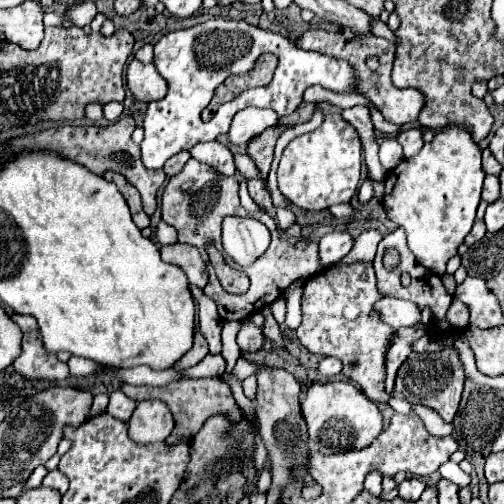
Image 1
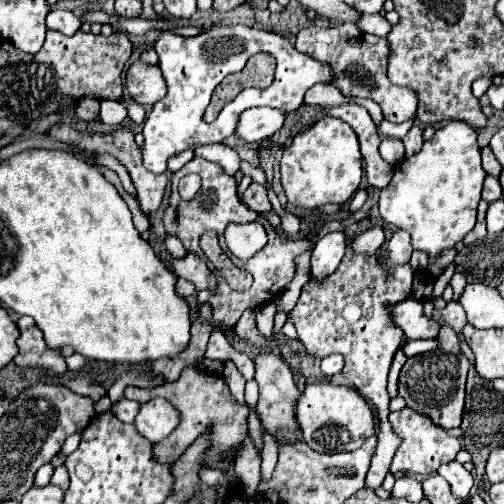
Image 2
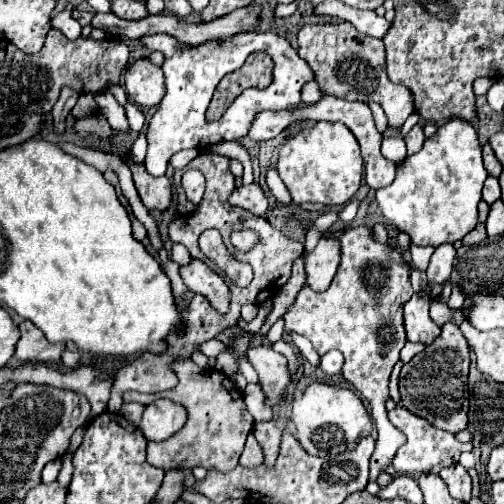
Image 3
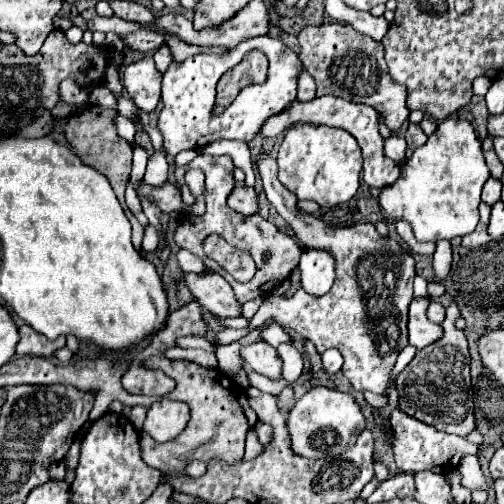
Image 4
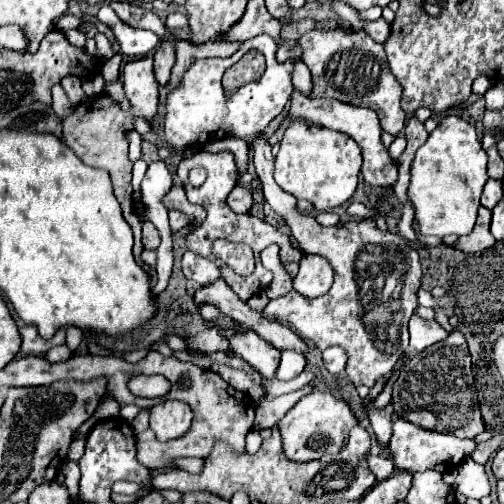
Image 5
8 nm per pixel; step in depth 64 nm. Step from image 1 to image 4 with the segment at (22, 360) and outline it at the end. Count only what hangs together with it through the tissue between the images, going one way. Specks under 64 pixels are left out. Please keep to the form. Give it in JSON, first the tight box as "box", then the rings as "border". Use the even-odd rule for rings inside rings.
{"box":[16,324,64,358],"border":[[[24,324],[20,326],[20,342],[16,346],[16,356],[42,356],[52,358],[58,348],[64,346],[64,338],[60,340],[48,340],[40,332],[36,332],[32,326]]]}

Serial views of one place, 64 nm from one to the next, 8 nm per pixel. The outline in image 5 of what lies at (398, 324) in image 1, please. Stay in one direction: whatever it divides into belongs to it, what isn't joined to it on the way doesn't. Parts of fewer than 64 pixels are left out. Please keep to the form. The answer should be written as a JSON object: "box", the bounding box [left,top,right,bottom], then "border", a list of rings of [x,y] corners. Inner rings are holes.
{"box":[410,312,448,352],"border":[[[418,312],[412,314],[412,318],[410,318],[410,348],[414,352],[422,352],[426,346],[440,342],[446,336],[448,336],[448,332],[436,320],[428,322],[428,320],[420,318]]]}

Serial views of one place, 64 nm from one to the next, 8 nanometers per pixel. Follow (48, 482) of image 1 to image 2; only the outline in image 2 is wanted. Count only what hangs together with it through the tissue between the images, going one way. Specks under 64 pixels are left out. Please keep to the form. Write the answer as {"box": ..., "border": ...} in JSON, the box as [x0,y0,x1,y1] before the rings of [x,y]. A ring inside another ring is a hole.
{"box":[50,466,68,490],"border":[[[58,466],[58,468],[54,470],[54,474],[52,474],[52,478],[50,478],[50,484],[58,486],[58,488],[62,488],[62,490],[68,488],[68,472],[66,472],[64,466]]]}

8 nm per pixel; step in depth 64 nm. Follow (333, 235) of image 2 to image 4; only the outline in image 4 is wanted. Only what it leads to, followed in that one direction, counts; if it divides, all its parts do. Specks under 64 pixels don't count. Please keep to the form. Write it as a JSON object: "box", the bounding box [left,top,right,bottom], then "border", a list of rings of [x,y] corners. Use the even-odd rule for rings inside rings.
{"box":[300,250,336,296],"border":[[[304,250],[300,258],[302,288],[308,294],[322,296],[332,288],[336,260],[326,250]]]}

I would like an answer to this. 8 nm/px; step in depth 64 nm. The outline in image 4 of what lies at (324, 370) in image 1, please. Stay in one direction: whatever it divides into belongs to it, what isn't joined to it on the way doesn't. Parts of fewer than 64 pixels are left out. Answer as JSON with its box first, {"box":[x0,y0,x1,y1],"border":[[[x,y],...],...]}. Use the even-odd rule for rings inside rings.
{"box":[322,350,344,374],"border":[[[328,350],[328,352],[322,354],[322,362],[324,362],[324,370],[326,370],[328,374],[336,374],[336,372],[340,372],[344,360],[342,360],[340,352],[336,352],[336,350]]]}

